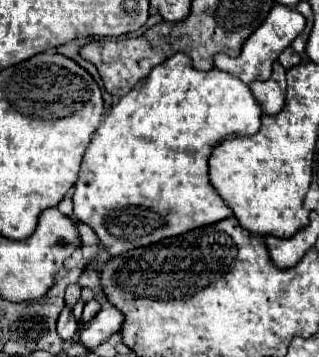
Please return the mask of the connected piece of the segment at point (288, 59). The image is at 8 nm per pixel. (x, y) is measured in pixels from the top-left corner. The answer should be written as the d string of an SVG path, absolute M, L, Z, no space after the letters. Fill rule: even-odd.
M288 46L288 48L284 48L284 50L282 50L282 54L280 54L278 62L288 70L288 68L292 68L292 66L298 66L298 64L300 64L300 56L292 50L292 46Z

